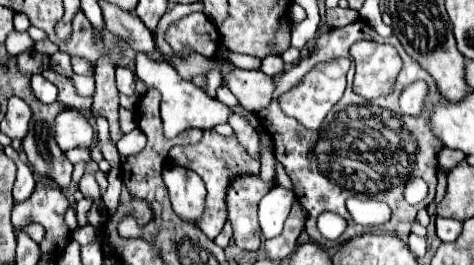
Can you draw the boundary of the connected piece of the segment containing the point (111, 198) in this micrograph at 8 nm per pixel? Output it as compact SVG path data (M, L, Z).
M113 168L107 174L107 178L109 178L109 188L107 188L105 196L103 196L103 202L107 206L107 212L113 214L113 210L117 210L117 206L119 206L119 194L121 194L121 186L123 184L121 184L121 176L119 176L117 168Z

